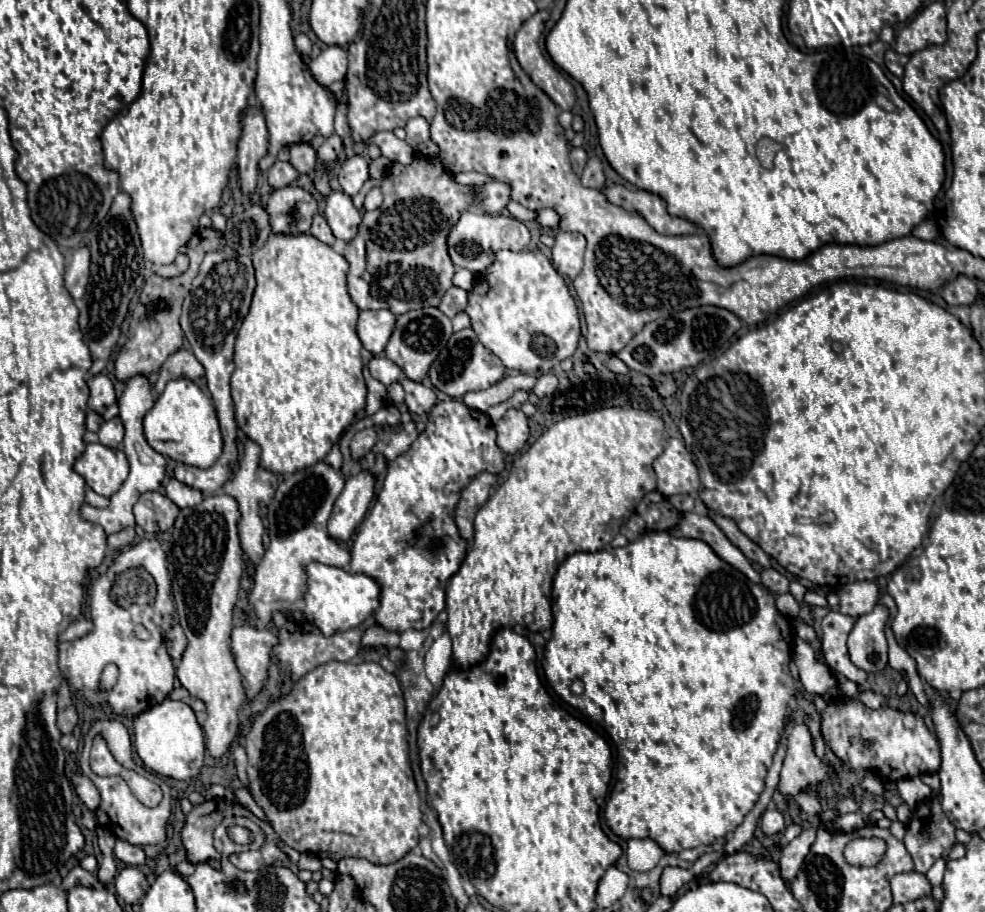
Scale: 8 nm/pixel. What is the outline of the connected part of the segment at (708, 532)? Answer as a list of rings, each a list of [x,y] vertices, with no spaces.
[[[682,513],[682,523],[678,523],[678,527],[670,533],[676,537],[690,537],[690,539],[700,539],[700,541],[708,543],[720,559],[724,559],[726,563],[730,563],[732,567],[742,571],[752,583],[758,583],[758,585],[762,583],[760,573],[754,571],[754,567],[744,557],[744,553],[728,541],[728,537],[716,527],[716,523],[708,515]]]

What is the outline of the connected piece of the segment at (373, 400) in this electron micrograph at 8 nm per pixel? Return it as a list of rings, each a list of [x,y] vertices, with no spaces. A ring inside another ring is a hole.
[[[366,365],[363,367],[363,375],[368,385],[368,397],[366,397],[366,413],[368,415],[374,415],[384,403],[386,403],[386,387],[378,381],[378,379],[374,379]]]

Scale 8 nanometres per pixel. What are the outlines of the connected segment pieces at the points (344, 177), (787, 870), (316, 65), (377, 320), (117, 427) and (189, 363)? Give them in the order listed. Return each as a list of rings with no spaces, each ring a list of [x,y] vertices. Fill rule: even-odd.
[[[354,155],[354,157],[346,159],[340,173],[338,173],[338,181],[340,181],[344,193],[354,197],[362,189],[362,185],[368,181],[368,163],[366,163],[366,159],[360,157],[360,155]]]
[[[820,819],[820,823],[816,823],[814,827],[804,829],[802,835],[798,835],[794,841],[790,841],[786,847],[780,849],[780,861],[778,861],[778,865],[780,865],[780,873],[782,873],[784,879],[790,881],[790,879],[796,877],[796,873],[798,873],[806,853],[810,851],[810,845],[816,839],[816,829],[824,827],[832,829],[832,824]]]
[[[326,47],[316,59],[310,63],[310,71],[318,83],[330,87],[334,81],[342,81],[348,71],[348,53],[344,47]]]
[[[386,309],[382,311],[360,311],[358,319],[358,337],[366,351],[384,353],[384,347],[394,329],[394,315]]]
[[[114,417],[106,423],[100,425],[100,443],[104,447],[110,447],[110,449],[118,449],[122,445],[122,439],[124,439],[124,425],[120,421],[120,417]]]
[[[178,349],[176,353],[172,353],[166,363],[160,369],[160,377],[156,381],[156,389],[162,393],[166,383],[172,379],[198,379],[204,375],[204,367],[198,363],[198,359],[194,357],[194,353],[190,349]]]

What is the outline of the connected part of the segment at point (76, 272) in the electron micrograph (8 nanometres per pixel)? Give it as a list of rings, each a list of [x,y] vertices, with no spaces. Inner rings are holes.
[[[86,247],[74,251],[70,265],[66,267],[64,275],[64,287],[68,289],[70,297],[74,301],[82,299],[88,283],[88,269],[90,269],[90,251]]]

